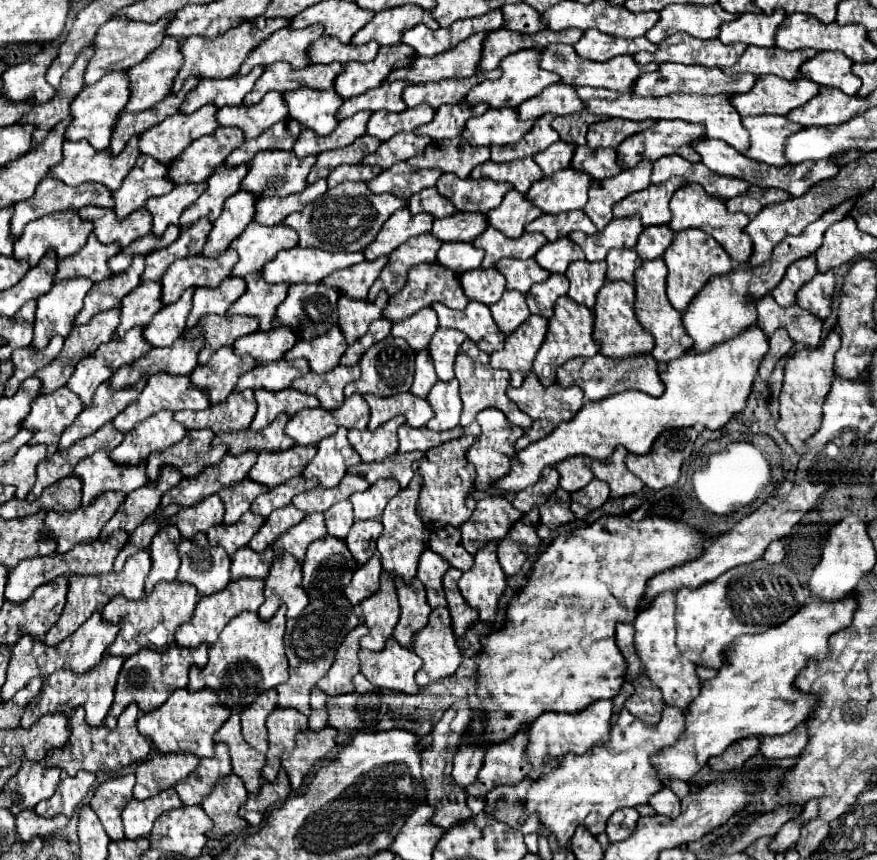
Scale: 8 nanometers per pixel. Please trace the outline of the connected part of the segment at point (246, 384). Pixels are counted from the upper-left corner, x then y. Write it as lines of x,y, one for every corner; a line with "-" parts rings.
285,359
271,361
267,365
257,365
251,371
243,373
237,383
237,391
239,389
271,389
271,391
287,389
291,381
299,375
301,369
297,367
297,363
289,363

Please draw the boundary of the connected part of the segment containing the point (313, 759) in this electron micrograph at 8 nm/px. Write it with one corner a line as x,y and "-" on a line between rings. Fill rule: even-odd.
325,727
321,731
305,729
295,739
295,749
281,755
281,765
287,771
293,789
299,789
309,769
335,749
335,729

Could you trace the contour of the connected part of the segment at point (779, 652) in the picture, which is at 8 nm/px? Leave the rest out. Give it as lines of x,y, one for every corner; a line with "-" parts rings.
809,595
809,603
805,609
791,617
791,621
785,621
783,625
775,629
767,629
757,635
743,635
737,637
731,645
725,649
725,665
717,671
717,675
709,681
701,683
701,693
691,701
691,705
685,711
685,731
675,741
675,745
669,745
655,753
651,763
655,765
655,771
659,773
659,781
663,785
669,785
669,781
679,779
685,783
693,783
697,773
707,765
707,761
715,755
721,755
731,743
745,739
745,737
765,737
765,735
785,735
791,729
795,729
799,723
807,719
807,713
817,705
817,697
803,695
793,687
793,679
797,677
799,669
807,665
807,659
823,659
829,651
829,637
837,633
839,629
847,627
851,623
853,613
857,609
855,597
849,595
843,601
823,603
815,595

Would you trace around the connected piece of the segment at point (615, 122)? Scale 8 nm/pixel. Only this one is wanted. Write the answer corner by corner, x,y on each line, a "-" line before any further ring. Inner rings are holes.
607,119
607,121
599,121
595,125
591,125
589,133
587,133
587,145
591,149
599,149
599,147
613,147
617,149
627,137
649,129
655,121
647,119
647,121
627,121
627,119

